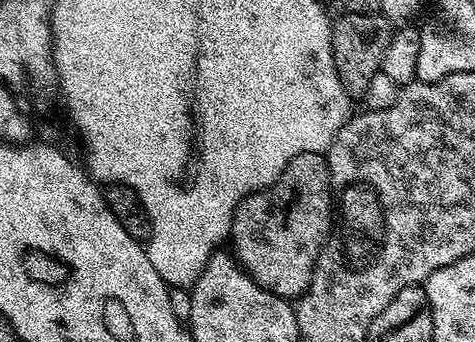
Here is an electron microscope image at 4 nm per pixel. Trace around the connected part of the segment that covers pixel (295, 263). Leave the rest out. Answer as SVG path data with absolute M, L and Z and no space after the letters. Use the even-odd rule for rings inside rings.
M317 151L301 153L289 160L283 174L272 187L246 195L237 205L229 232L229 244L232 247L230 250L254 283L285 300L298 300L309 289L315 263L328 246L327 234L331 231L331 215L333 219L333 184L326 154Z

